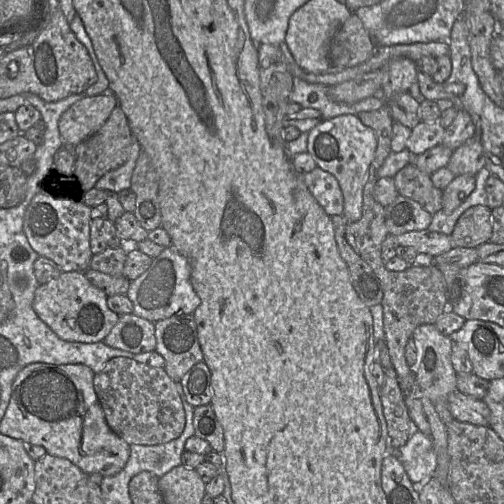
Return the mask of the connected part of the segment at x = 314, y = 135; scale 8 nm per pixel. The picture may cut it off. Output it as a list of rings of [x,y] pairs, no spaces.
[[[342,114],[330,119],[321,118],[308,133],[307,152],[319,168],[331,173],[338,181],[344,198],[344,212],[348,223],[362,217],[363,189],[368,170],[375,156],[377,137],[355,114]]]

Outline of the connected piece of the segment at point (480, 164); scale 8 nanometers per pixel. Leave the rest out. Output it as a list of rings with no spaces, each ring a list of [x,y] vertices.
[[[473,136],[454,150],[447,167],[455,176],[476,176],[485,165],[482,144],[477,136]]]

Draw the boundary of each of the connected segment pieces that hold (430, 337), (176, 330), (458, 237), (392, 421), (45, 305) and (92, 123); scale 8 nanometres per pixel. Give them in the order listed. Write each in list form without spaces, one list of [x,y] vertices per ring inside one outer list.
[[[435,324],[418,326],[414,330],[412,338],[417,347],[417,367],[412,369],[417,383],[423,394],[433,403],[441,420],[444,423],[449,423],[454,417],[448,406],[448,396],[457,390],[457,372],[451,362],[454,341],[451,337],[442,334]]]
[[[177,314],[159,320],[155,324],[156,348],[165,360],[164,370],[176,383],[198,362],[203,361],[203,353],[198,340],[197,325],[193,314]]]
[[[472,206],[459,217],[451,234],[454,247],[478,248],[489,242],[493,232],[488,206]]]
[[[394,367],[385,369],[385,383],[379,389],[389,444],[399,449],[419,429],[410,418]]]
[[[62,272],[35,291],[33,310],[37,316],[62,340],[69,342],[101,342],[119,320],[119,315],[107,305],[107,295],[94,286],[85,272]]]
[[[114,94],[85,96],[71,105],[60,117],[58,128],[64,144],[77,146],[94,135],[118,105]]]

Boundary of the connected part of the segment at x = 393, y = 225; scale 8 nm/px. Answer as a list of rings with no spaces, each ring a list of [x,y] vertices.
[[[402,195],[385,208],[388,233],[395,236],[428,229],[432,217],[418,202]]]

